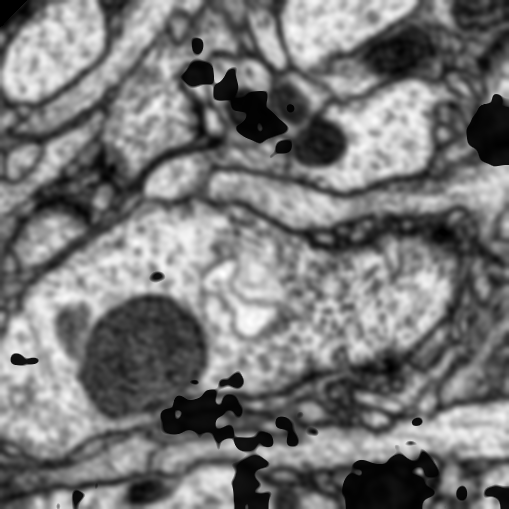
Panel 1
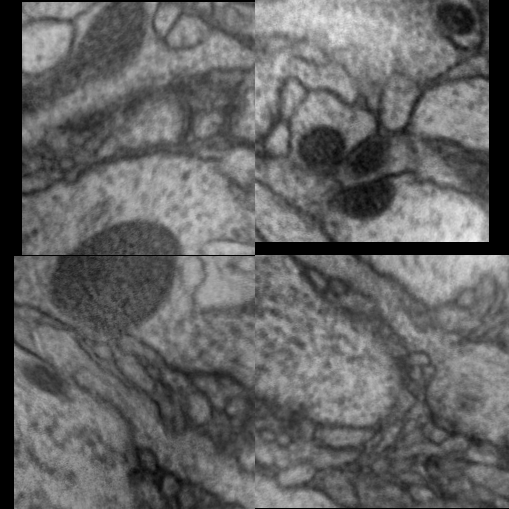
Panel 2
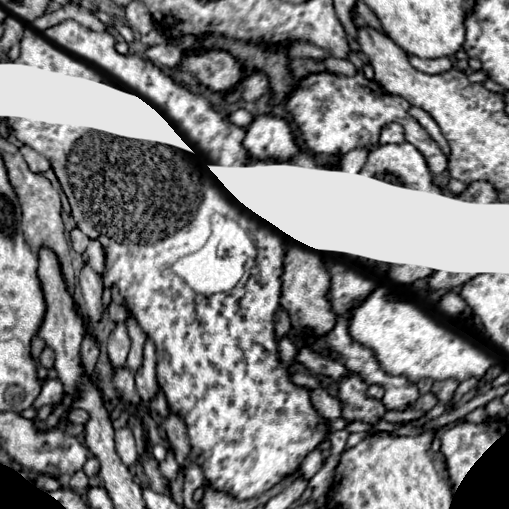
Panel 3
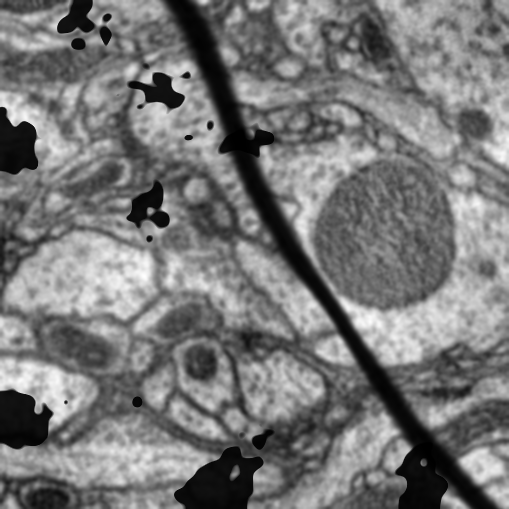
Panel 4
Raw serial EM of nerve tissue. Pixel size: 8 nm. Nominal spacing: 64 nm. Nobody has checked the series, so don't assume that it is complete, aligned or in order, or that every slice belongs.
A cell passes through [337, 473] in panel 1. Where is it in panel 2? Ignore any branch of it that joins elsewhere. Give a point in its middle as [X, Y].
[188, 495]

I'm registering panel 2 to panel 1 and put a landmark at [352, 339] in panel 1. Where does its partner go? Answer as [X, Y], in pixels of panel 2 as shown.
[277, 369]

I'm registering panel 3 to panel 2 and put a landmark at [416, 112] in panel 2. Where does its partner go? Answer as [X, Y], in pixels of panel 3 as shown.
[476, 280]

